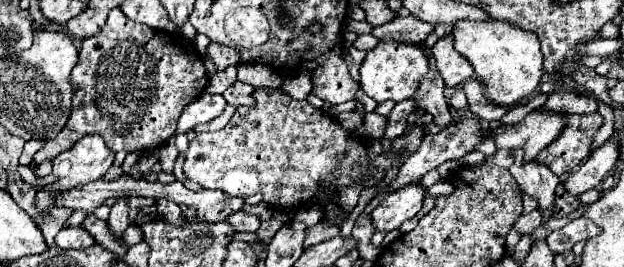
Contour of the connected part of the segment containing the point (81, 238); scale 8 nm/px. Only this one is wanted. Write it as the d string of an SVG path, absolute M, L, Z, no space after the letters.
M64 227L56 235L56 245L60 249L86 249L92 247L94 243L96 243L94 237L82 227Z

